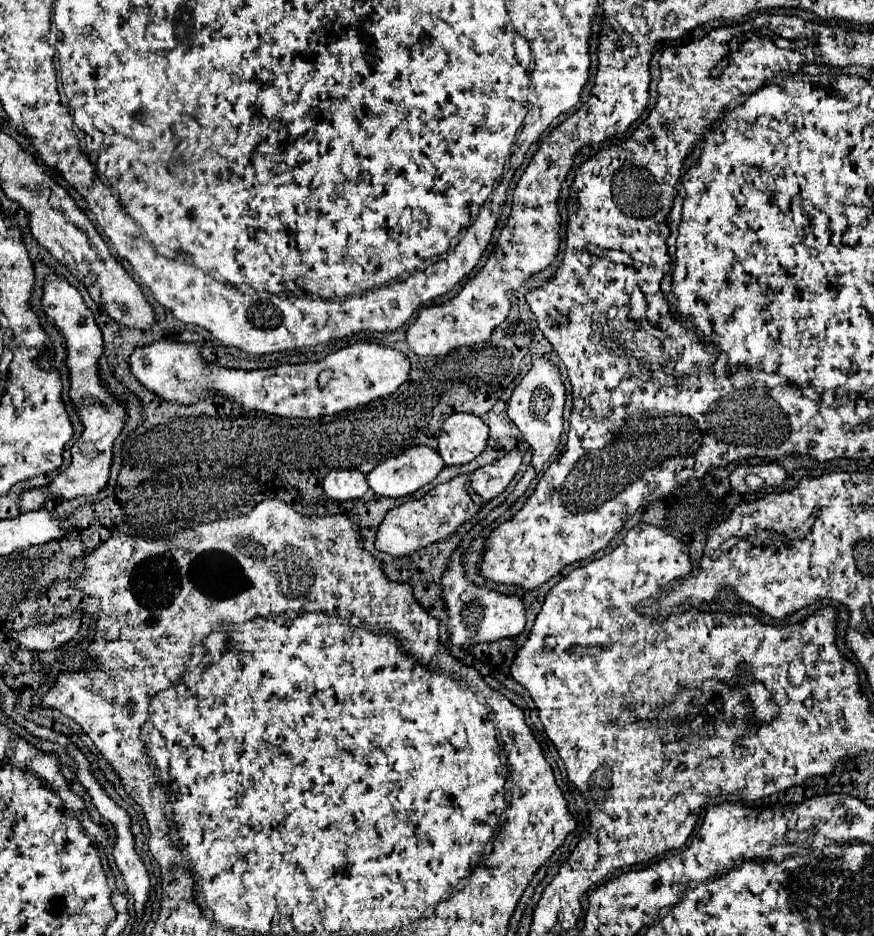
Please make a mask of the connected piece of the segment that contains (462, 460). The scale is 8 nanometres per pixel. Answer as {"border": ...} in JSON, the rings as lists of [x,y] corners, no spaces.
{"border":[[[454,414],[442,424],[442,434],[438,436],[438,452],[446,466],[460,466],[482,454],[486,440],[488,426],[480,416]]]}

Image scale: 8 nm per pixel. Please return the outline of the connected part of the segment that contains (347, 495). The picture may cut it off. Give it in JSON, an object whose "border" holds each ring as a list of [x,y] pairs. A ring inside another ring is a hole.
{"border":[[[332,470],[322,484],[324,492],[332,500],[356,500],[370,488],[360,470]]]}

